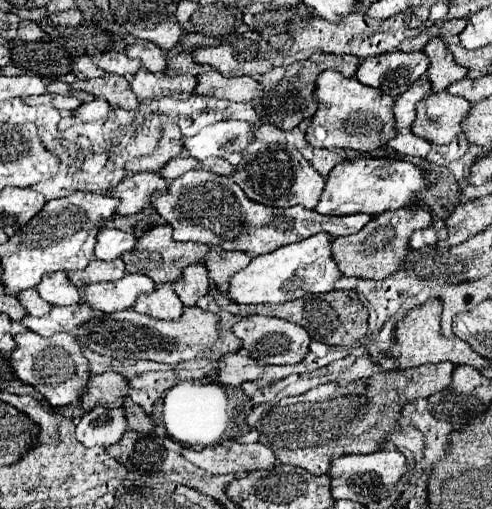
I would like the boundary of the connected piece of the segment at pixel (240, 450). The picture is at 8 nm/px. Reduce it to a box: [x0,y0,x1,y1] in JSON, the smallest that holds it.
[183,444,275,474]

